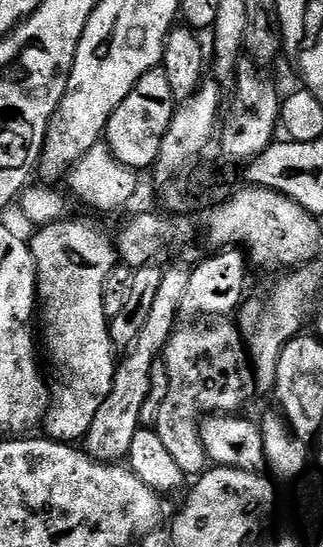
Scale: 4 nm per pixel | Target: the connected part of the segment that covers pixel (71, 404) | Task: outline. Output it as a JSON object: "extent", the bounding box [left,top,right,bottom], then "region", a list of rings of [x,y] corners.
{"extent":[29,218,118,444],"region":[[[66,218],[42,227],[35,234],[29,245],[35,258],[36,293],[38,301],[42,304],[42,317],[44,314],[46,318],[47,352],[52,364],[57,368],[59,382],[53,392],[51,407],[44,418],[43,429],[45,428],[44,433],[55,441],[73,444],[86,437],[98,409],[112,391],[116,376],[117,350],[110,338],[110,321],[104,312],[103,294],[108,276],[118,265],[118,251],[114,239],[110,239],[107,233],[87,220]]]}

